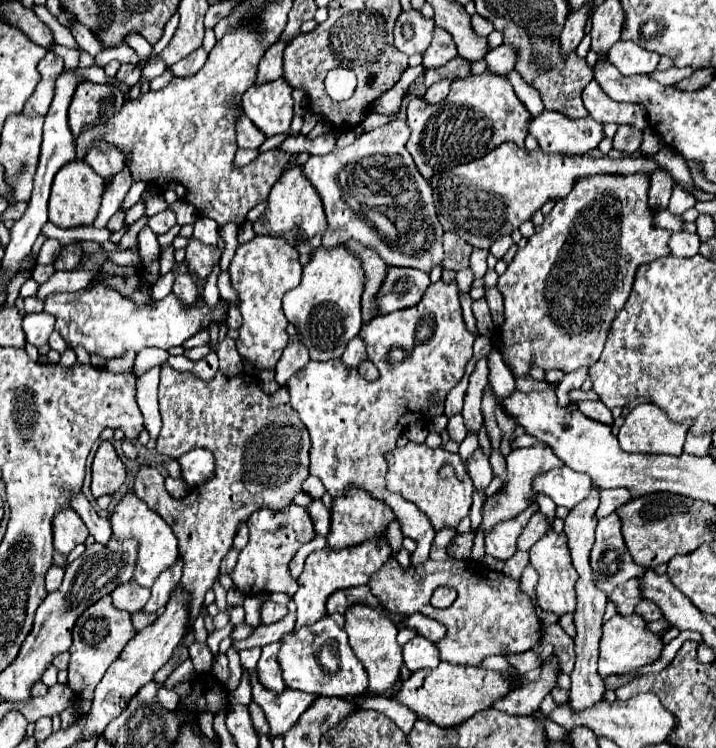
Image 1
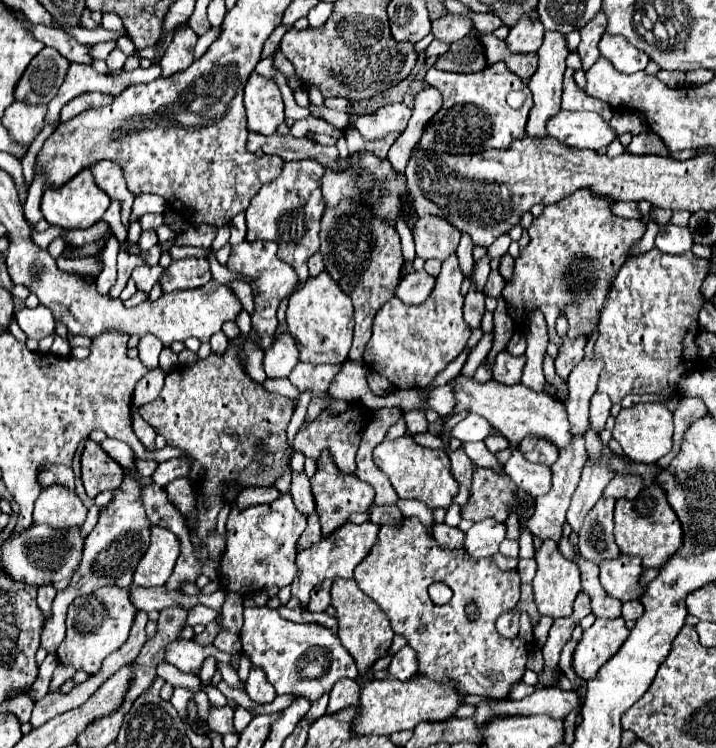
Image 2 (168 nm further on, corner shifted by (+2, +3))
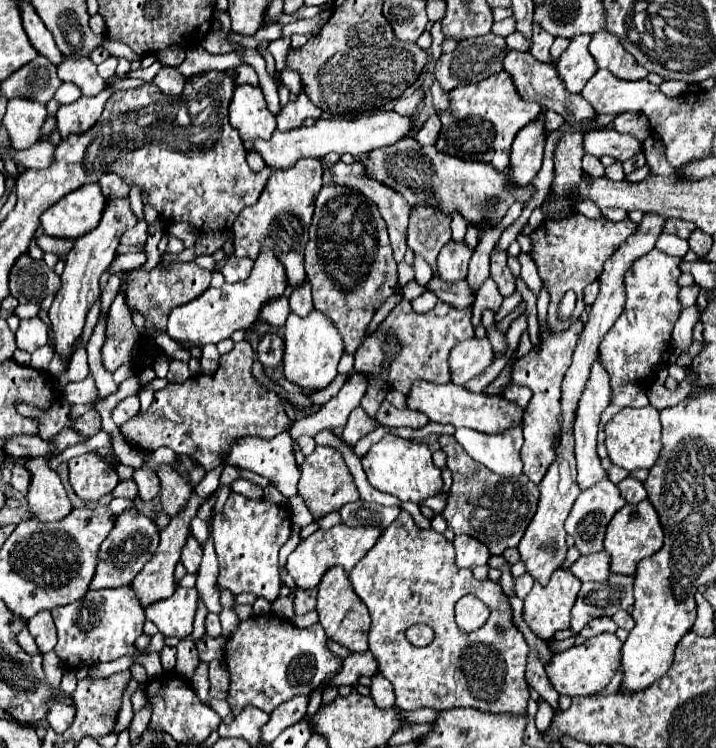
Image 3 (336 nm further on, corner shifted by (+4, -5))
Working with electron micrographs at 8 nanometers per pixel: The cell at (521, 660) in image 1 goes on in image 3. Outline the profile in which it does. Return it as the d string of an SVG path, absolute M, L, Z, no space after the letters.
M545 700L539 702L539 712L537 712L537 730L539 732L545 732L551 724L551 718L553 718L553 710L551 706L545 704Z

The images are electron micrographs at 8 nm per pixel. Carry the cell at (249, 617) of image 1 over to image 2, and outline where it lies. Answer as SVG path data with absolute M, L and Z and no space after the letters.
M245 608L245 624L241 628L243 652L251 658L253 666L265 670L267 680L277 694L297 694L315 702L329 692L335 682L343 678L357 680L359 672L351 654L339 642L337 632L317 622L301 624L279 616L273 608Z

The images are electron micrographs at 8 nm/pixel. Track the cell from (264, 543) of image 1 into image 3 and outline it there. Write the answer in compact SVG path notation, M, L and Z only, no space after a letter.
M231 492L223 512L213 520L215 552L219 560L219 586L231 590L233 594L251 592L257 598L273 602L279 596L279 548L289 540L291 520L283 506L277 506L265 498L249 500L241 494Z

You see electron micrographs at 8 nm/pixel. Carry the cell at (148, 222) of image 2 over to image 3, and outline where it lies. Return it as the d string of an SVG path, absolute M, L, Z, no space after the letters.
M139 222L121 236L121 244L143 244L147 238L147 222Z

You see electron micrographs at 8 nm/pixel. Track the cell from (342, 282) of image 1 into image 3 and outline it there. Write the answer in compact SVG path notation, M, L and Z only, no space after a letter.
M313 310L307 318L289 314L285 324L285 354L283 354L283 374L291 384L297 384L303 394L323 390L337 376L337 364L343 354L341 336L337 328L323 316Z

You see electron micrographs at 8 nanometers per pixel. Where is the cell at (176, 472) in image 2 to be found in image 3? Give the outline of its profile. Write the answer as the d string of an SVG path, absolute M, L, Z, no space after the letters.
M141 466L141 468L135 468L133 470L133 480L137 482L139 486L139 498L143 502L149 502L151 498L157 496L159 492L159 478L155 472L151 472L147 466Z

